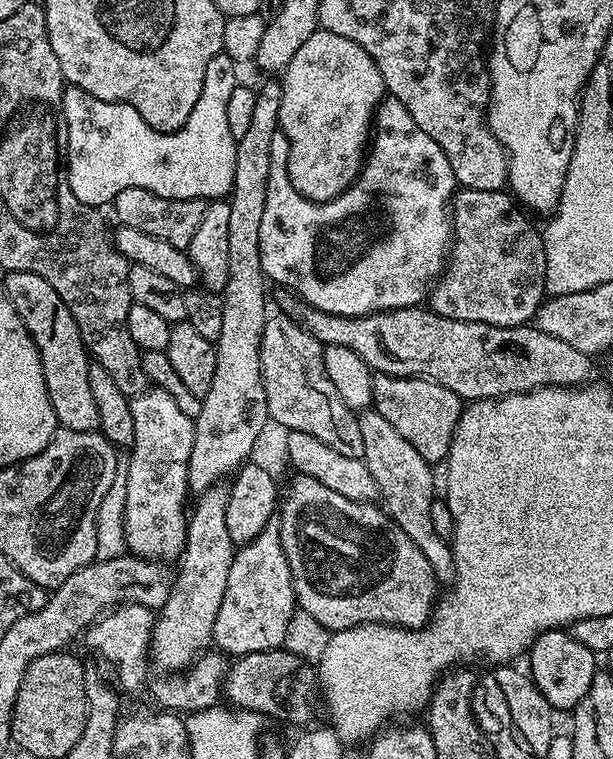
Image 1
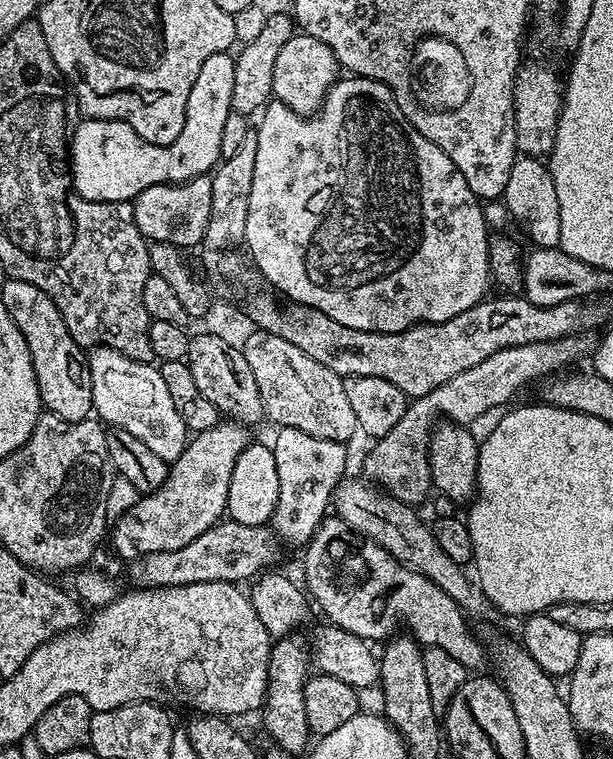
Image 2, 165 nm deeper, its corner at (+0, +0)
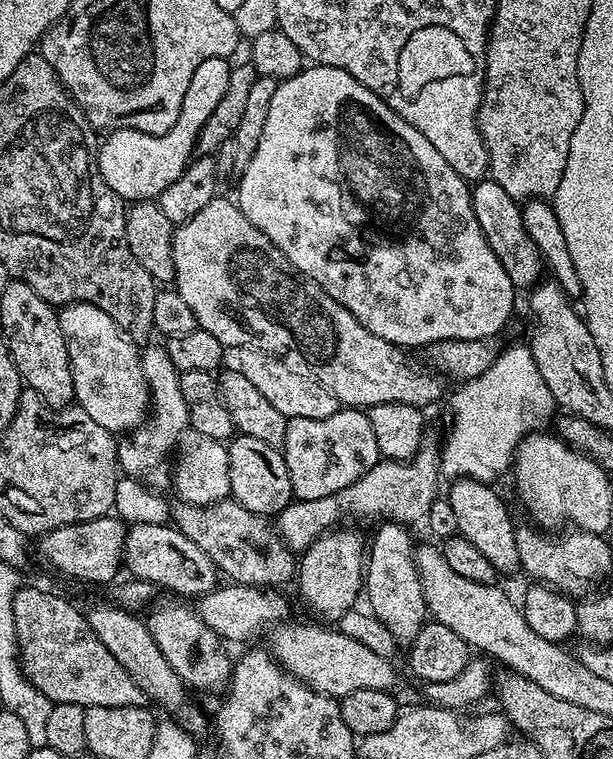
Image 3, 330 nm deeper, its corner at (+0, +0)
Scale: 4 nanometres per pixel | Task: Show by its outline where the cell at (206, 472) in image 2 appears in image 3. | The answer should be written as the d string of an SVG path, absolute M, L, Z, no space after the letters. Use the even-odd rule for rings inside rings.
M115 514L77 524L58 526L39 537L40 556L56 572L86 584L108 584L122 572L124 561L125 521Z

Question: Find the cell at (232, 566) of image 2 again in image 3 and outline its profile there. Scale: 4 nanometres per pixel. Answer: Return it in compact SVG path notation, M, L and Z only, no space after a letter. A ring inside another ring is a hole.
M425 442L409 460L385 460L366 474L362 474L350 486L330 494L326 498L296 500L278 514L278 531L284 543L297 554L302 554L318 537L331 532L341 522L352 520L376 520L413 526L427 517L431 504L438 499L442 473L440 470L439 443Z

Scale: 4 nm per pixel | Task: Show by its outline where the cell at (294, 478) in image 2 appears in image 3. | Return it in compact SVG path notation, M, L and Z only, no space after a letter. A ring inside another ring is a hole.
M347 406L330 414L330 418L289 416L282 451L296 500L326 498L353 484L382 459L367 411Z

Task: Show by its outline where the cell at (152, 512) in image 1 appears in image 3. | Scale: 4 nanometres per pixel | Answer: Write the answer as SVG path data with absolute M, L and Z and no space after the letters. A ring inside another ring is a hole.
M70 304L59 309L62 334L68 343L70 366L74 378L75 403L98 426L106 426L113 434L127 434L144 423L150 411L148 380L142 374L141 349L125 336L124 331L102 310L93 304Z

